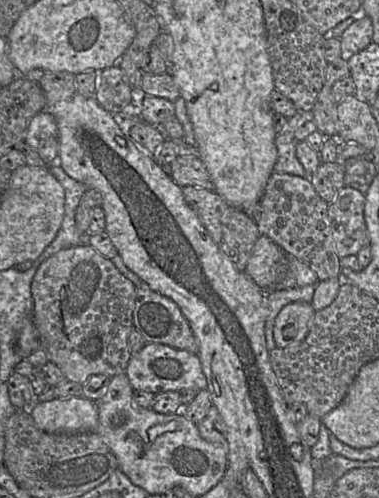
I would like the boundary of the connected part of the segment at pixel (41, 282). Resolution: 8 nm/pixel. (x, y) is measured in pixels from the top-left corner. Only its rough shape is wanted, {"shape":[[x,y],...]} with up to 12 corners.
{"shape":[[89,244],[31,283],[66,380],[125,372],[136,287]]}

